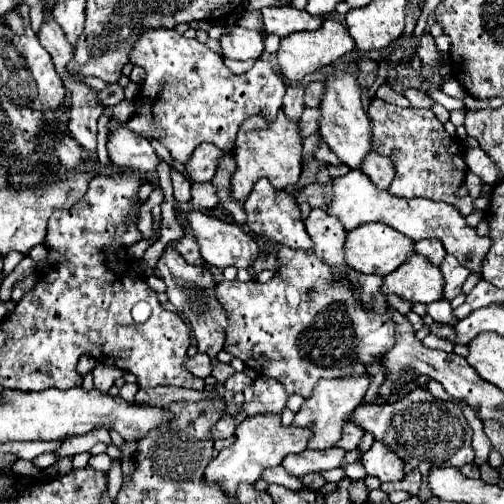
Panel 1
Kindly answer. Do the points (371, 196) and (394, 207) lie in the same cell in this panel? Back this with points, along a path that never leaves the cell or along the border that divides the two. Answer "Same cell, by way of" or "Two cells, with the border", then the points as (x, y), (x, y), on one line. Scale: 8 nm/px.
Same cell, by way of (382, 204)

